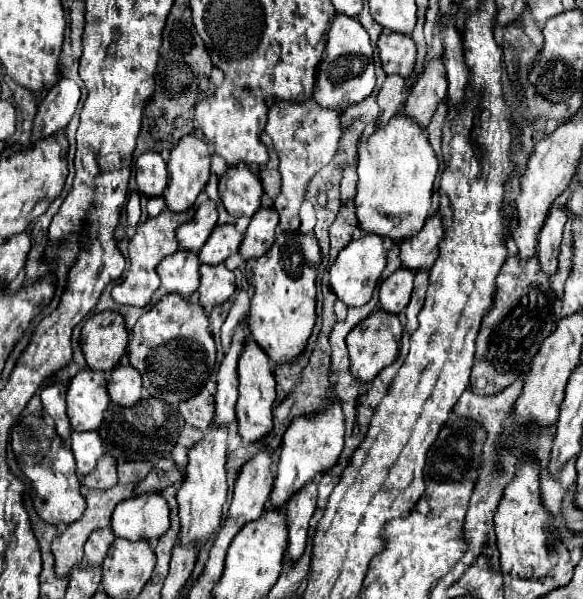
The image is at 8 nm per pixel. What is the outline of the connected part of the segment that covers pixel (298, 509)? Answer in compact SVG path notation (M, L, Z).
M317 481L309 483L305 491L297 491L293 499L285 505L287 511L287 529L289 529L289 559L297 561L307 545L307 531L309 531L309 519L315 513L317 503Z

